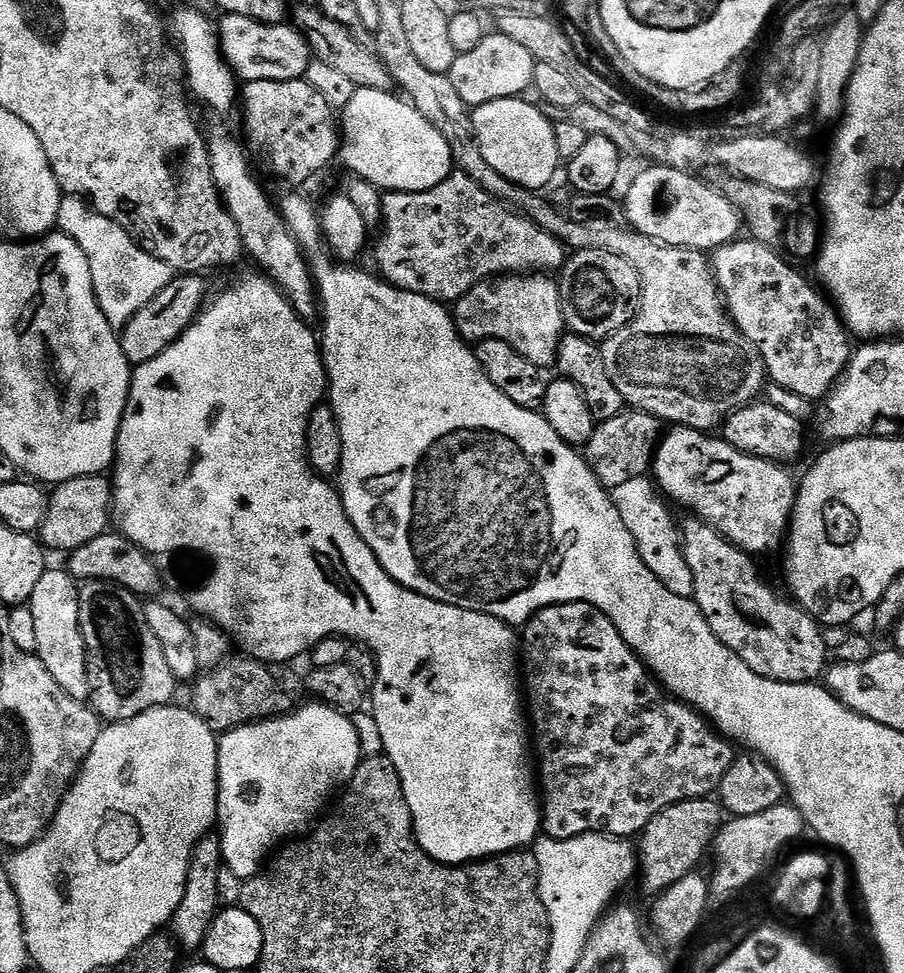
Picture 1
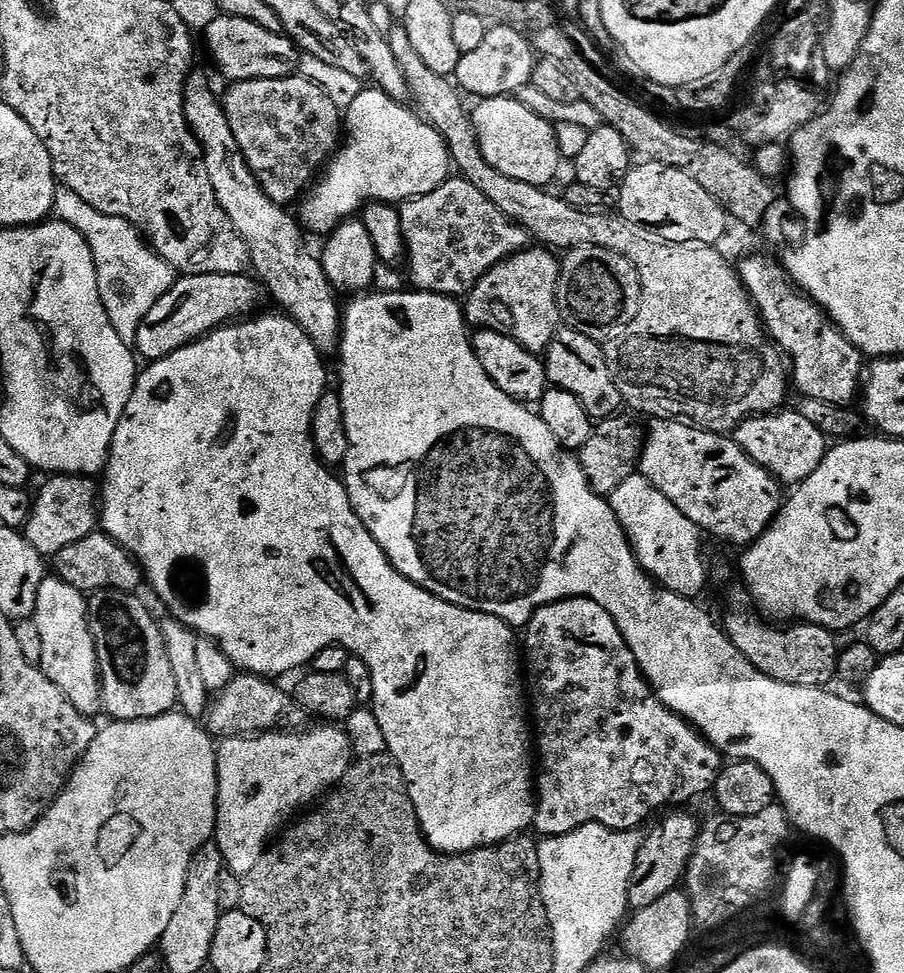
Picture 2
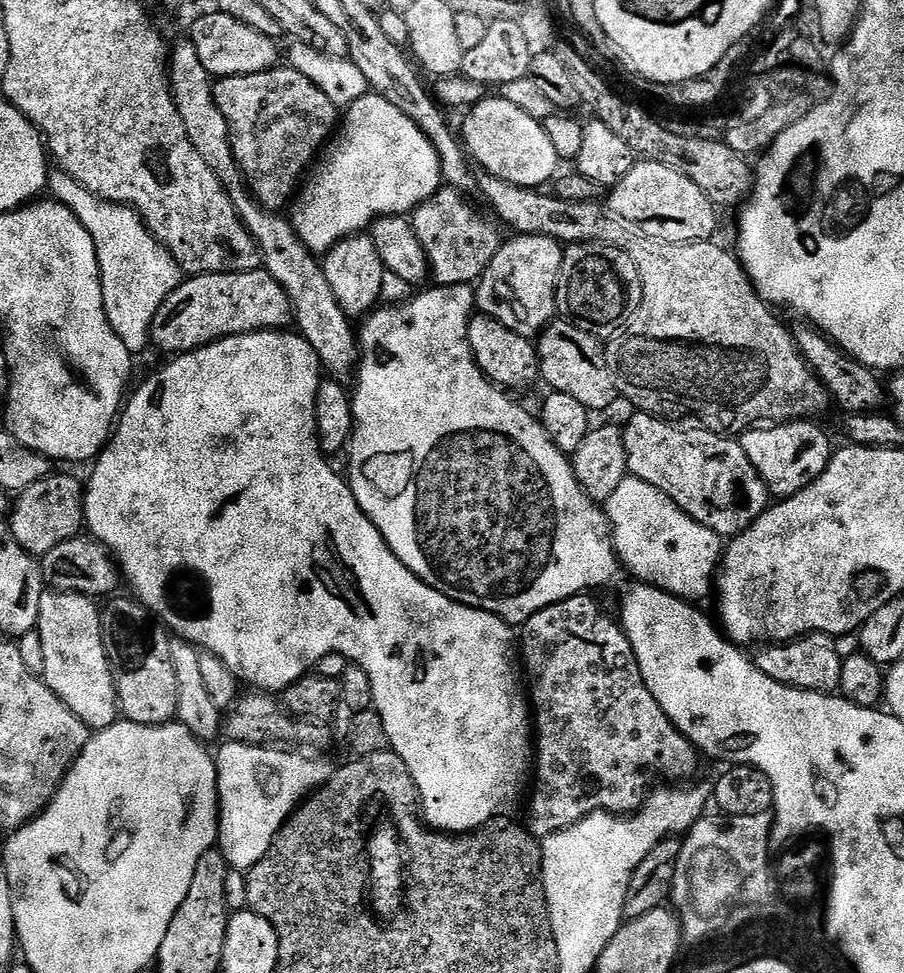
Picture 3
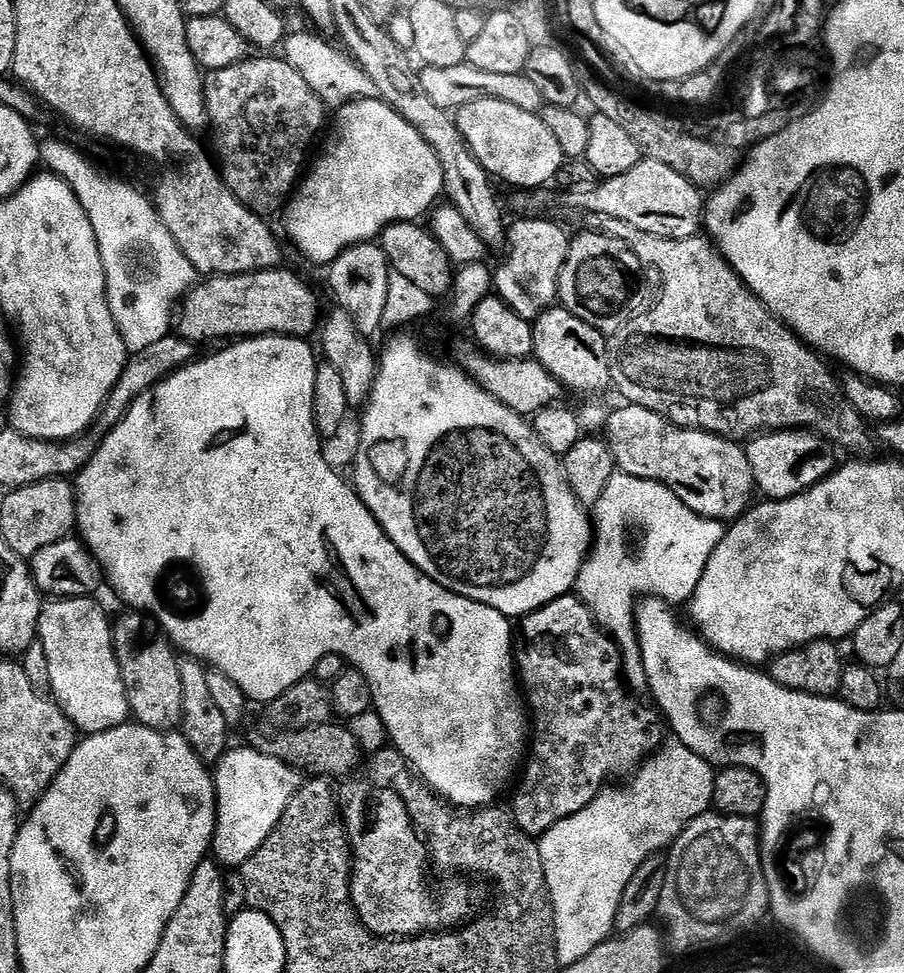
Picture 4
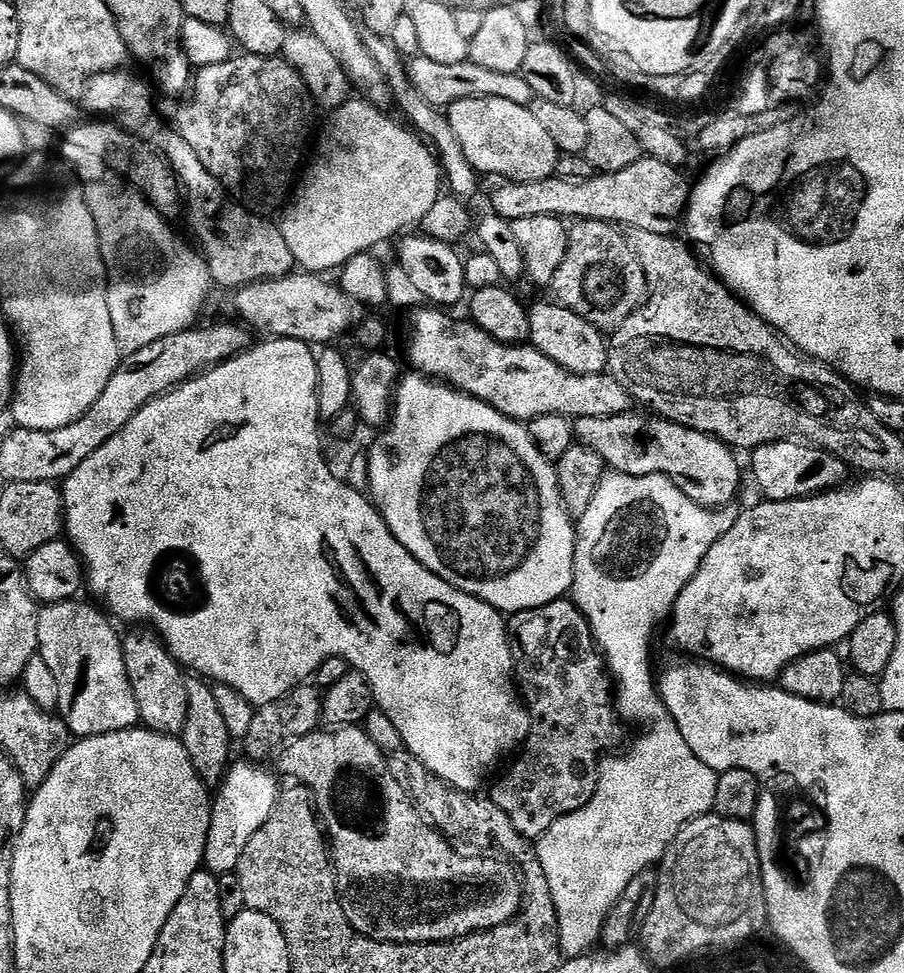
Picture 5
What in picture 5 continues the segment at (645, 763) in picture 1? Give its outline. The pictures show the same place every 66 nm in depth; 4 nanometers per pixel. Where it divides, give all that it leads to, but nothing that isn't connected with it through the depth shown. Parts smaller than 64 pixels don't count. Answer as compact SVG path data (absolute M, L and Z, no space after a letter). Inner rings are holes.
M561 598L541 608L531 608L525 612L517 612L511 617L510 628L514 633L515 639L516 636L520 639L520 648L518 644L518 659L514 664L514 672L518 677L519 695L524 703L527 704L528 713L532 719L532 733L528 735L528 739L522 745L524 753L517 758L516 765L493 786L490 798L500 807L502 814L506 814L506 818L510 818L510 822L514 822L514 830L518 830L518 834L522 834L528 840L536 842L539 841L541 836L547 834L550 826L554 826L554 822L558 822L558 818L582 810L582 806L586 806L586 802L590 802L590 798L594 798L594 790L598 786L598 778L600 777L600 761L606 750L619 749L616 747L619 746L620 739L623 738L626 728L620 719L619 712L616 711L614 681L609 673L604 654L597 648L596 639L592 637L592 631L586 622L586 618L576 609L576 605L572 603L571 599Z

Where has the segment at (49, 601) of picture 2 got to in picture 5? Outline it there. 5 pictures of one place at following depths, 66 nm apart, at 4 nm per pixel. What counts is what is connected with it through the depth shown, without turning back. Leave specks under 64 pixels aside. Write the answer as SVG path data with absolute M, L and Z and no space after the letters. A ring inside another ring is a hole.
M75 599L40 608L38 655L46 662L46 666L50 666L50 671L58 682L58 712L73 737L87 738L125 732L140 724L140 715L138 702L134 702L134 690L130 690L130 678L126 678L121 633L116 633L117 625L95 603L80 603L79 599Z

